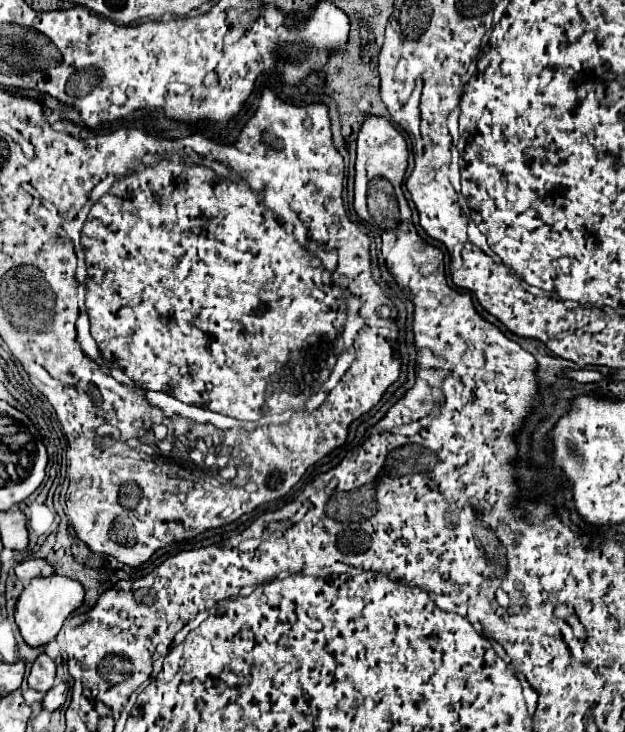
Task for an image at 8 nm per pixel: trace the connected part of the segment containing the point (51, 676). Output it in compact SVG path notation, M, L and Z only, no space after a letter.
M39 654L37 660L31 666L31 674L27 678L29 686L33 690L39 692L47 692L53 688L53 680L55 680L55 662L47 656L47 654Z

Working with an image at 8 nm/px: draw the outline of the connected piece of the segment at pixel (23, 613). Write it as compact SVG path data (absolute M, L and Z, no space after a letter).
M39 576L33 578L25 590L21 592L17 606L15 606L15 622L21 630L23 640L29 646L43 646L49 640L53 640L57 636L57 632L61 630L65 618L77 610L83 602L83 586L77 580L71 578L63 578L63 576Z

